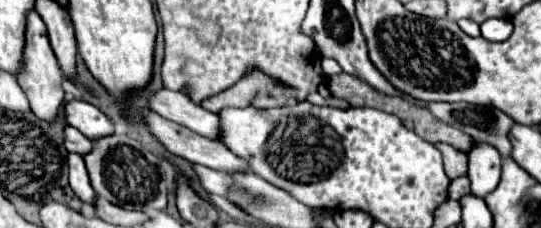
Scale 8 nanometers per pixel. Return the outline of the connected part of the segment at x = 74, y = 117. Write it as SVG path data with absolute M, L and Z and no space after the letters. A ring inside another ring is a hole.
M70 100L64 106L64 114L66 114L66 122L70 126L78 128L92 142L102 138L102 136L110 136L114 132L110 118L100 108L96 108L94 104Z

